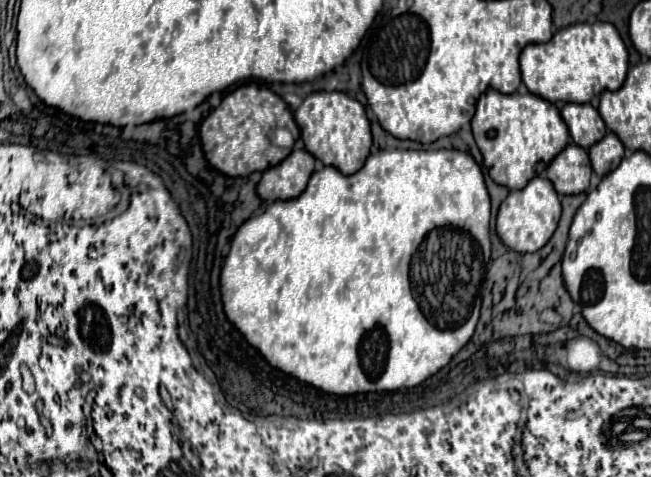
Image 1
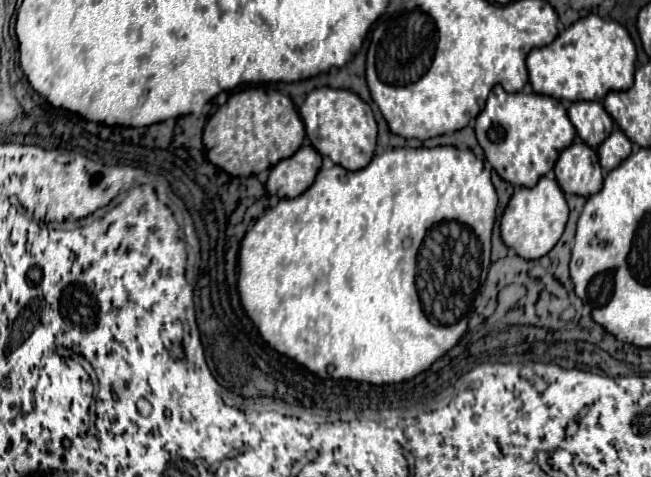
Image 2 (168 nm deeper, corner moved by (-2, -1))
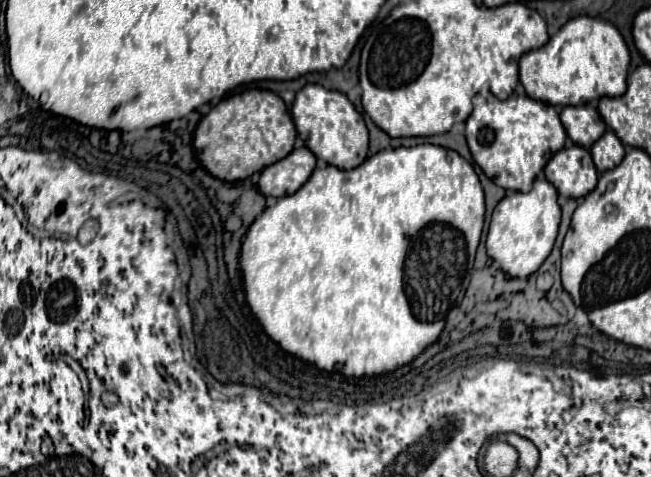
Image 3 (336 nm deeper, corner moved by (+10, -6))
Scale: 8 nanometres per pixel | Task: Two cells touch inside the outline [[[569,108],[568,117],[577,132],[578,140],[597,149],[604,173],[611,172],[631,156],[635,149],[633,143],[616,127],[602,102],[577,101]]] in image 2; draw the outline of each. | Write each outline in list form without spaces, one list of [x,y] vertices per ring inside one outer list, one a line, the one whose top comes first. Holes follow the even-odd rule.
[[[577,101],[569,108],[568,117],[577,132],[578,140],[594,149],[598,149],[600,143],[604,142],[616,127],[602,102]]]
[[[615,127],[597,149],[600,167],[603,168],[604,173],[611,172],[613,168],[631,156],[634,149],[633,143],[628,140],[626,134]]]

